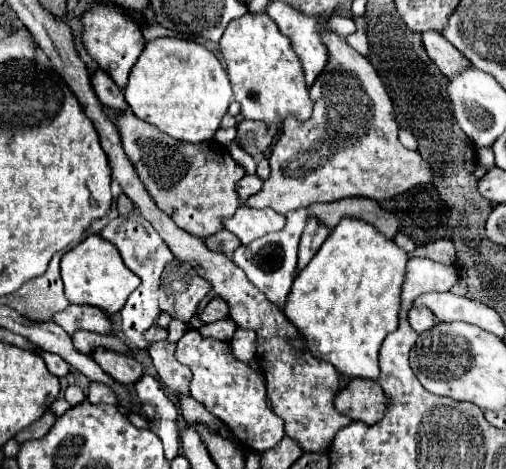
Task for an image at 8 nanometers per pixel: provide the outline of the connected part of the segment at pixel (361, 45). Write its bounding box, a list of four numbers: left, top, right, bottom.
[345,18,369,54]

